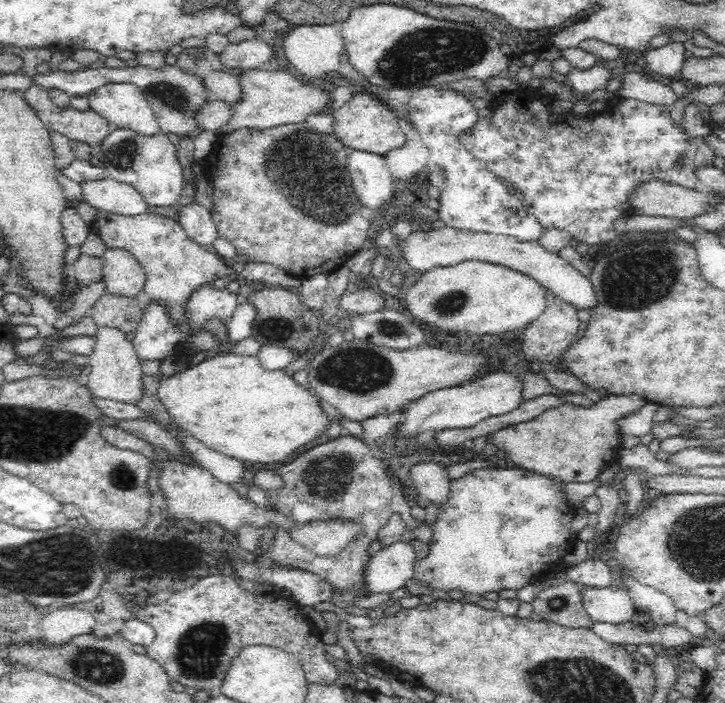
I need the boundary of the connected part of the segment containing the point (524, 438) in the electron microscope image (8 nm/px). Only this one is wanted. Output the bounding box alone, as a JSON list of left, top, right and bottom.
[487,394,646,486]

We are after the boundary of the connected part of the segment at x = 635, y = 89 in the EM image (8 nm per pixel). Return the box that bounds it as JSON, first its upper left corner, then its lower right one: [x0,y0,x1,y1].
[617,72,679,106]

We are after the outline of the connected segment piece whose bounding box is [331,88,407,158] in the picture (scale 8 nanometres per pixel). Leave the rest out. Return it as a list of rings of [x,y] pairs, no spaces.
[[[362,88],[351,102],[344,104],[338,110],[333,110],[331,114],[336,118],[334,133],[338,140],[351,150],[370,152],[383,158],[390,150],[402,148],[406,142],[407,135],[403,130],[400,130],[391,107],[379,100],[372,99],[371,96],[363,92]]]

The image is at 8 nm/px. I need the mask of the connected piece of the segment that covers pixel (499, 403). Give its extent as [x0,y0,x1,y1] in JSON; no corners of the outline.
[398,369,525,437]

